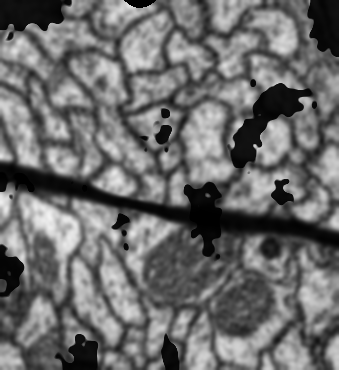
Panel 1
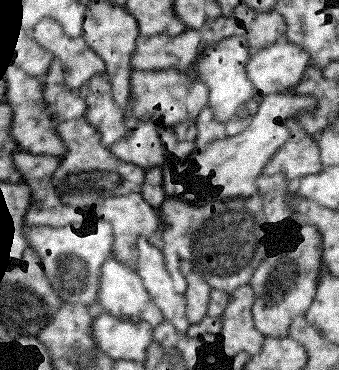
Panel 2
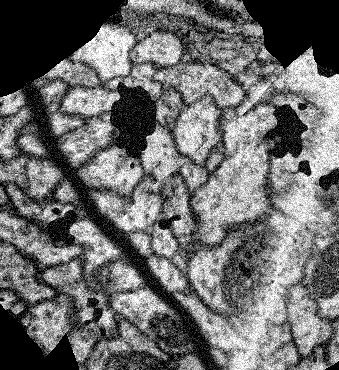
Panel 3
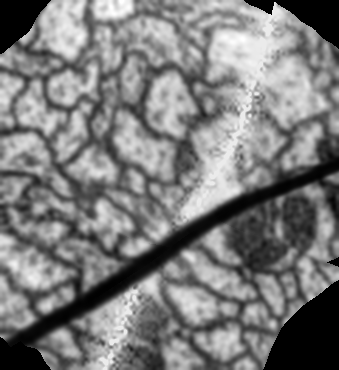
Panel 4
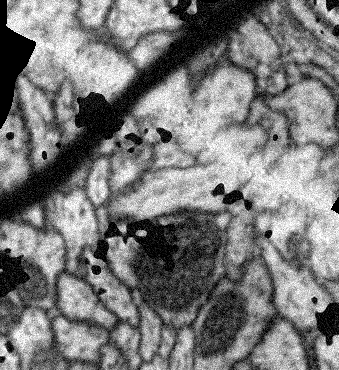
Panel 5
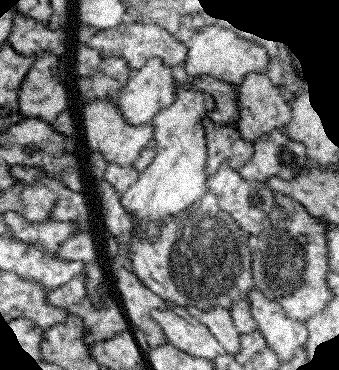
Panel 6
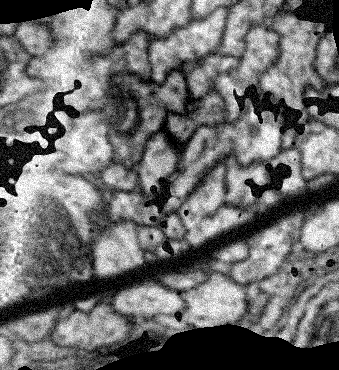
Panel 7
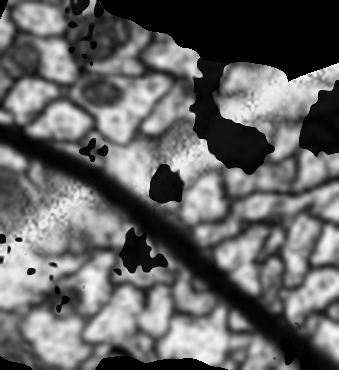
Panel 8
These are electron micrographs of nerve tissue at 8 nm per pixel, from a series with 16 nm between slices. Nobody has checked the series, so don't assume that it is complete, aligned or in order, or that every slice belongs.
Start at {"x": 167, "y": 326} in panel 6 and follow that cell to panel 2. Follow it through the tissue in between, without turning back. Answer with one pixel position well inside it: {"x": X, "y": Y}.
{"x": 165, "y": 290}

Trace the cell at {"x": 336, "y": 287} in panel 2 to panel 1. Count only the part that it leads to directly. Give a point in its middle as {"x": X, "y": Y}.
{"x": 290, "y": 357}

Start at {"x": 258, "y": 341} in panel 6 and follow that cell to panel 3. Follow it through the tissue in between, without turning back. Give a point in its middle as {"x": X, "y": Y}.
{"x": 281, "y": 335}

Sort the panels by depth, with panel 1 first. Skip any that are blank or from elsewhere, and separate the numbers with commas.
1, 7, 6, 3, 8, 5, 4, 2

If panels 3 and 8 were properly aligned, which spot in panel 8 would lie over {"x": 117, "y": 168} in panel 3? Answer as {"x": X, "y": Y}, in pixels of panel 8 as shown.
{"x": 237, "y": 259}

